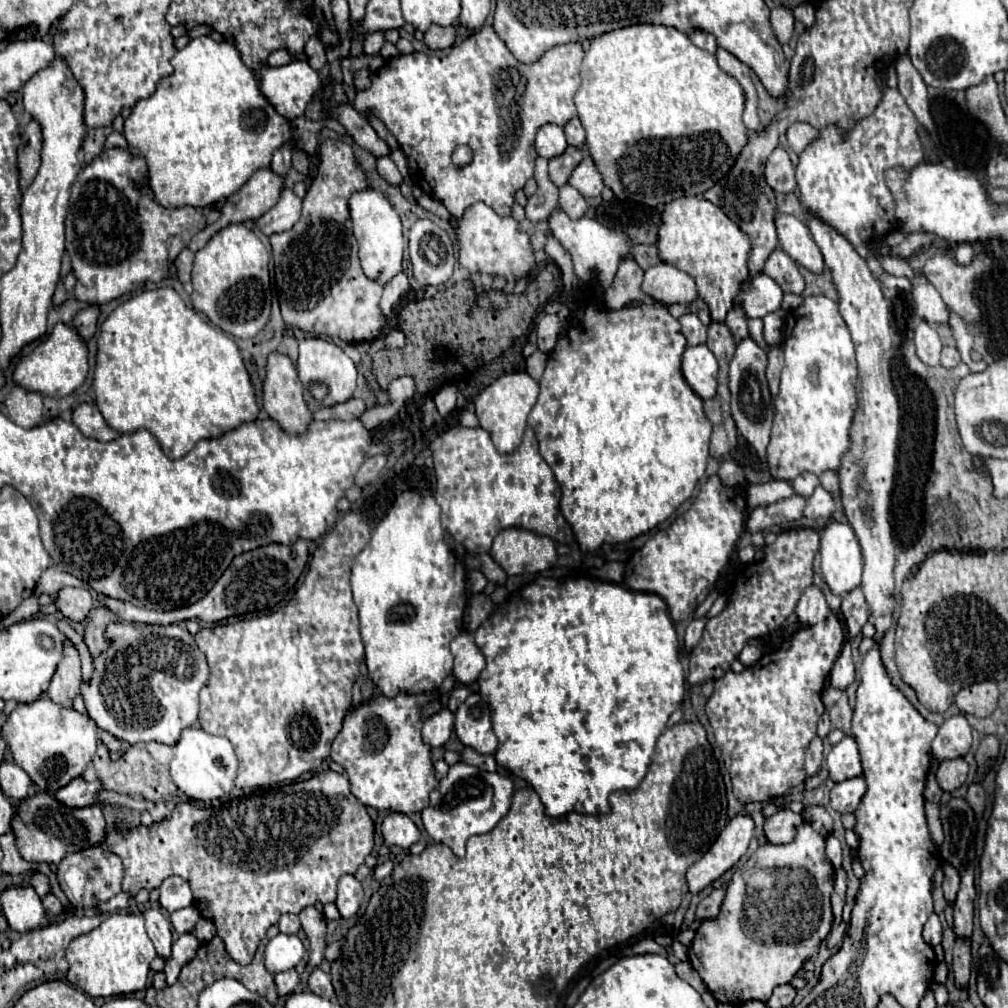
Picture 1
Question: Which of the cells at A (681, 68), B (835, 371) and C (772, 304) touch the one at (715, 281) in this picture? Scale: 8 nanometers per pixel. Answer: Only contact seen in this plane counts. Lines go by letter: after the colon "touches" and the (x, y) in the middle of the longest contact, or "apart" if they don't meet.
A: touches (681, 197)
B: apart
C: touches (738, 290)

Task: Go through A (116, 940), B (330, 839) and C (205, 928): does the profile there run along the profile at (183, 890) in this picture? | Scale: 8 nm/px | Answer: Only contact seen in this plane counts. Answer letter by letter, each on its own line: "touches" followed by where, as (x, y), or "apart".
A: apart
B: touches (184, 880)
C: apart

